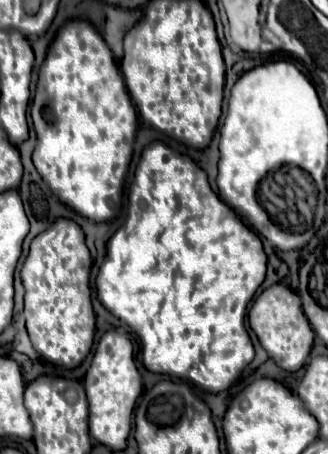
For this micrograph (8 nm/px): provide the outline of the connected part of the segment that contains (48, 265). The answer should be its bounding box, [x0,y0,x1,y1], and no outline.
[20,219,96,369]

